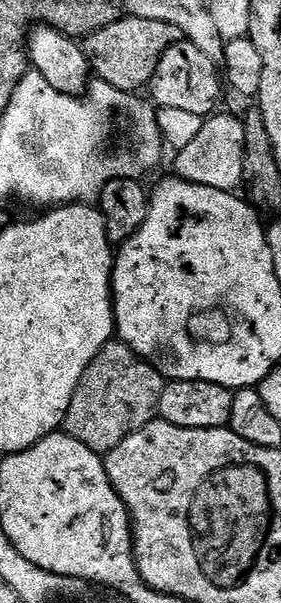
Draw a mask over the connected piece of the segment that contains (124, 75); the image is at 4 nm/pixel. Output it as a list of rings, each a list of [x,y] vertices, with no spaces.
[[[121,16],[117,22],[105,30],[83,39],[82,49],[88,57],[89,71],[114,88],[140,92],[151,83],[158,68],[158,60],[174,43],[181,41],[180,29],[162,20],[142,20],[131,16]]]

